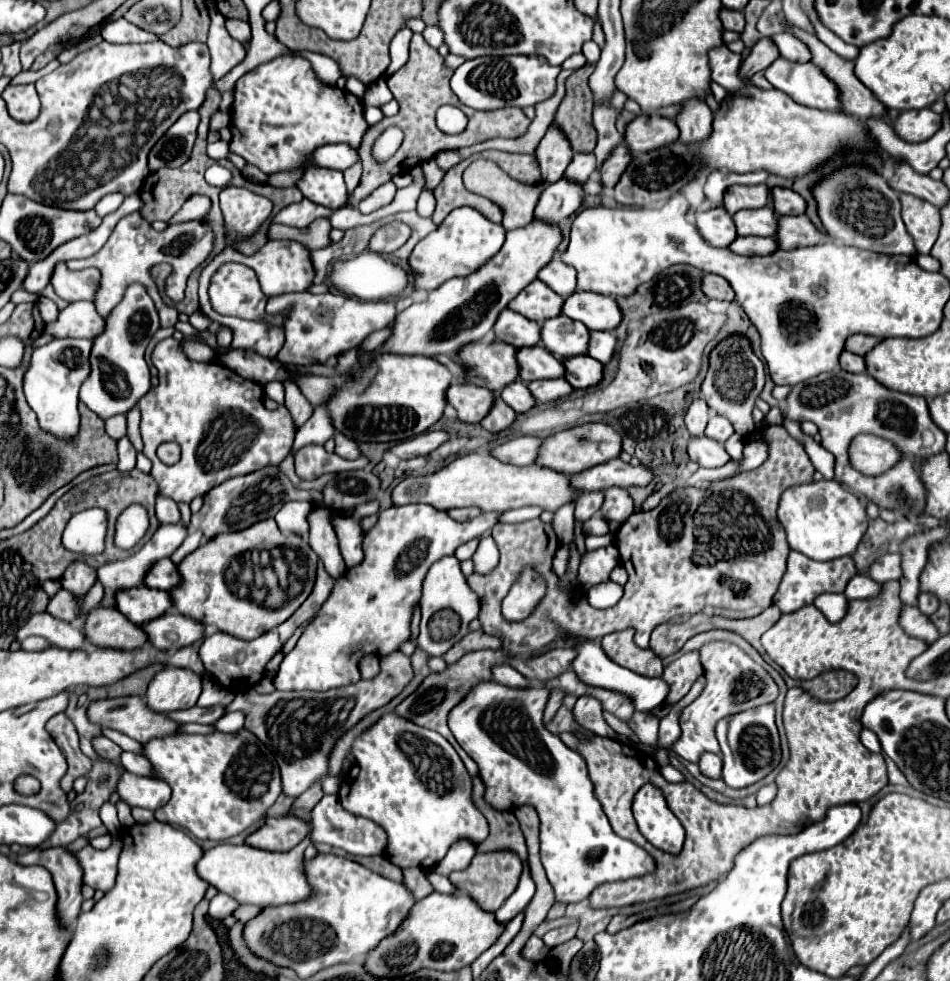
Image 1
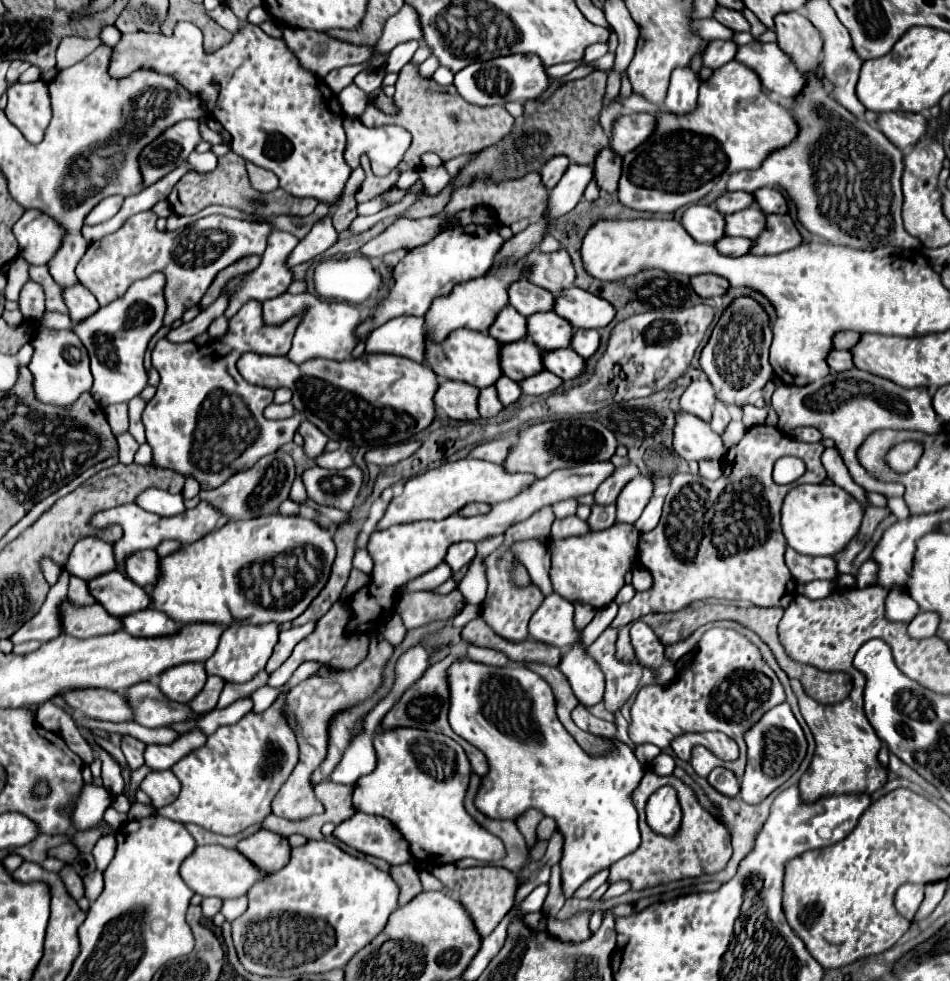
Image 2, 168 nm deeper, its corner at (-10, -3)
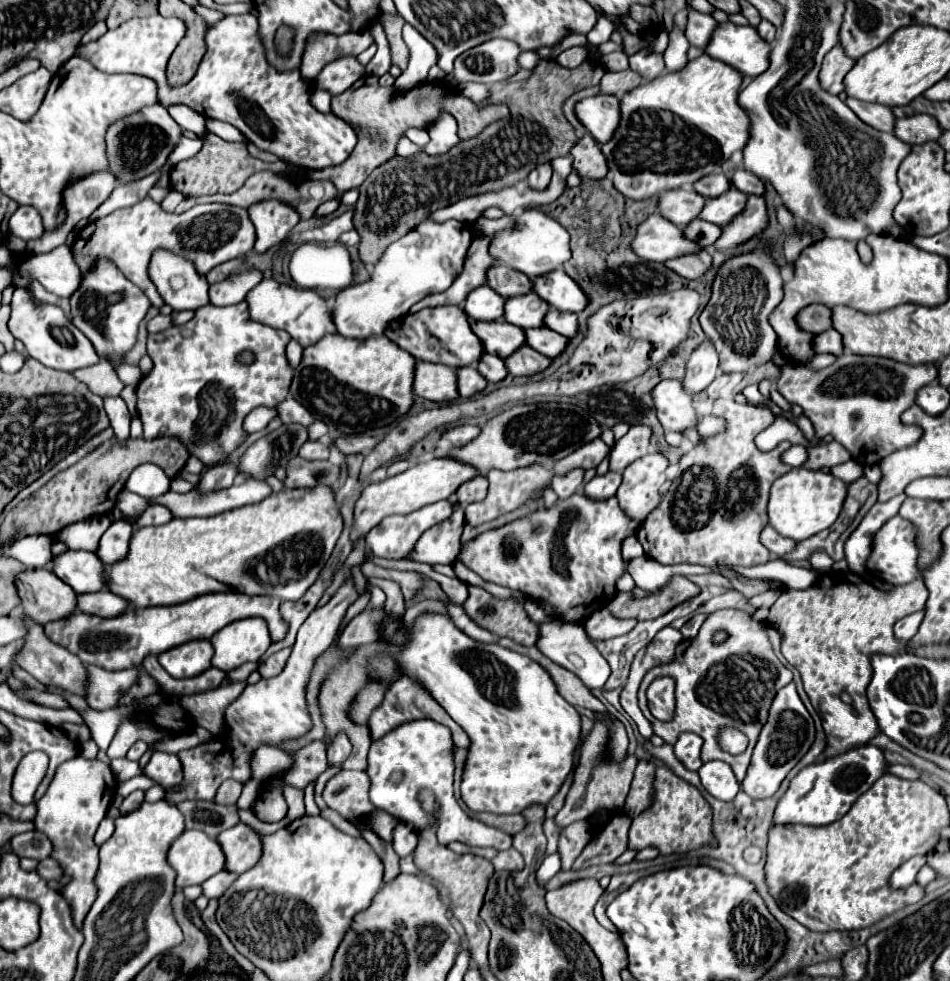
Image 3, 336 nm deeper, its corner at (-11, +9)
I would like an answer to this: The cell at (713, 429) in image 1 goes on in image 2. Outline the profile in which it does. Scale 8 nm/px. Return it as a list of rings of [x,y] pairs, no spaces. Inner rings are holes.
[[[717,400],[715,406],[713,406],[713,418],[711,418],[711,422],[709,422],[711,428],[713,428],[717,434],[721,434],[729,422],[731,422],[729,408],[727,408],[721,400]]]

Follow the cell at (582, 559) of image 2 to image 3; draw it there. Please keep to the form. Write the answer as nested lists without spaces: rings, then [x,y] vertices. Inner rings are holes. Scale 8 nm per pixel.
[[[572,494],[570,498],[560,500],[552,510],[536,510],[524,520],[480,534],[464,544],[458,558],[488,582],[520,590],[526,598],[544,600],[556,606],[558,618],[566,622],[584,622],[594,610],[604,608],[616,596],[616,580],[624,574],[624,560],[620,556],[622,540],[636,534],[638,526],[636,520],[624,514],[616,498],[594,502],[584,494]]]

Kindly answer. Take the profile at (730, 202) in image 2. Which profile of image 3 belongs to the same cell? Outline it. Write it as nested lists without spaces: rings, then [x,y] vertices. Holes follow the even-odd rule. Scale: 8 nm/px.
[[[710,174],[710,176],[704,176],[702,180],[698,180],[694,184],[694,188],[704,198],[714,198],[714,196],[722,196],[724,192],[728,192],[732,188],[732,180],[724,174]]]

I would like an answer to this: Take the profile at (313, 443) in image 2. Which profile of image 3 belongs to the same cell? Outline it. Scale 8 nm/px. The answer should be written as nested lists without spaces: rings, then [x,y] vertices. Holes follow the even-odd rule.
[[[286,398],[284,402],[278,404],[278,418],[284,424],[300,424],[300,426],[306,426],[306,428],[314,422],[312,414],[292,398]]]

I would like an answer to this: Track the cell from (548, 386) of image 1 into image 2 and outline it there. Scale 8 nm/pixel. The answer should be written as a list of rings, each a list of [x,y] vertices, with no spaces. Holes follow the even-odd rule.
[[[537,372],[535,376],[529,376],[525,380],[519,382],[521,386],[521,392],[523,394],[533,394],[533,396],[543,396],[543,394],[549,394],[553,390],[557,390],[561,386],[563,380],[559,380],[559,376],[551,374],[551,372]]]

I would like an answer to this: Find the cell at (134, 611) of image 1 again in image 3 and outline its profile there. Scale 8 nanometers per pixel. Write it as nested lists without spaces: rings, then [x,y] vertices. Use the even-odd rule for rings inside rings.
[[[68,550],[54,558],[54,574],[70,584],[78,594],[100,592],[108,588],[106,564],[96,556],[96,552],[74,552]]]

